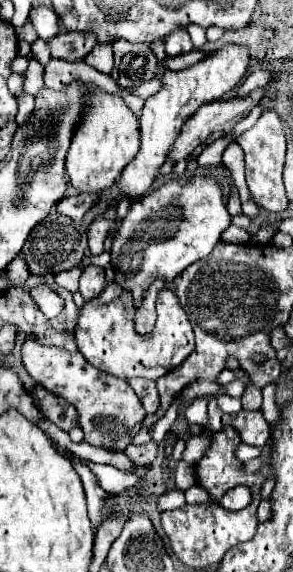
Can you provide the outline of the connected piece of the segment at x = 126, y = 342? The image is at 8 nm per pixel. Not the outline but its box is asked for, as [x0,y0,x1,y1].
[76,284,194,380]

